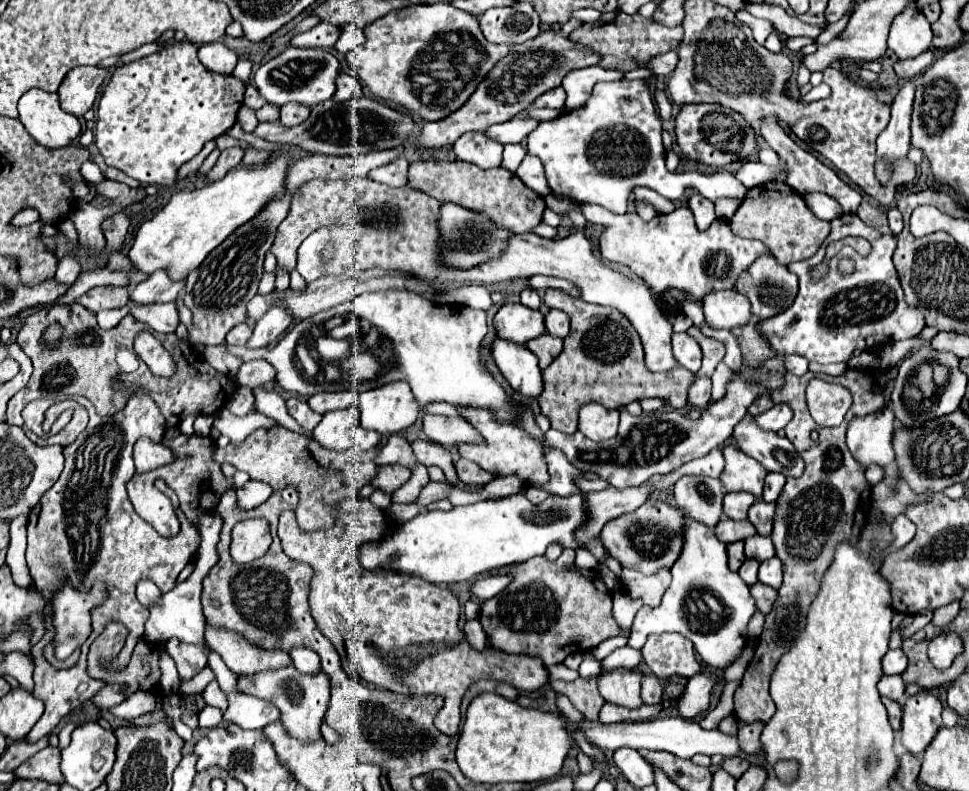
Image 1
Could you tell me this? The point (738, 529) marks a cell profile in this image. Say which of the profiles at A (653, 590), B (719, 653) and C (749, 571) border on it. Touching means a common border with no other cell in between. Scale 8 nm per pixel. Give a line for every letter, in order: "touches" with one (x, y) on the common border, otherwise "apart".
A: apart
B: touches (716, 537)
C: apart

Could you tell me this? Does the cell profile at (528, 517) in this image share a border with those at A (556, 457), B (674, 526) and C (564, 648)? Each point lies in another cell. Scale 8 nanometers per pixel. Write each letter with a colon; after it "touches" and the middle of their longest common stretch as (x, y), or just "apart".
A: touches (563, 495)
B: touches (604, 545)
C: touches (530, 559)

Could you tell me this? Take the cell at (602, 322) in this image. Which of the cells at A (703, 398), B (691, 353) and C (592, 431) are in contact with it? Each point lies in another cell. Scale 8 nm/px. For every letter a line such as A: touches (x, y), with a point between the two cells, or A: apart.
A: touches (686, 392)
B: touches (686, 368)
C: touches (598, 403)

